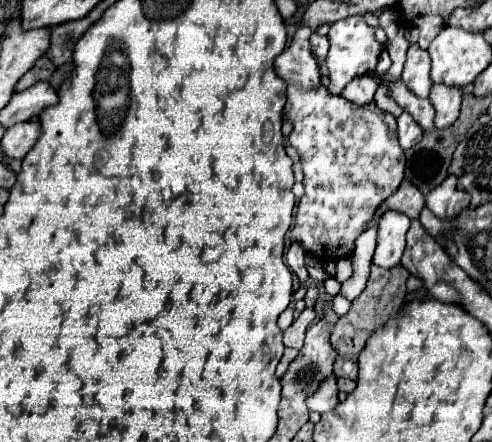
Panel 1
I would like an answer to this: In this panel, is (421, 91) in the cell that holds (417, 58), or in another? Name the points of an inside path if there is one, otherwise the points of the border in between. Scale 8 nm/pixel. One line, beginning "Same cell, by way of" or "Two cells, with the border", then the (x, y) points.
Same cell, by way of (411, 66), (421, 85)

